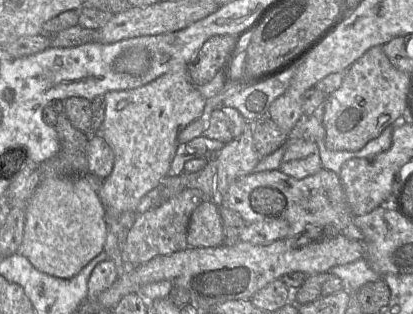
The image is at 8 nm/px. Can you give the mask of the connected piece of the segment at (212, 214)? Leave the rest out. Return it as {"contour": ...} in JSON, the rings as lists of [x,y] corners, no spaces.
{"contour":[[[212,200],[201,203],[192,213],[187,231],[189,247],[217,247],[225,243],[219,206]]]}

